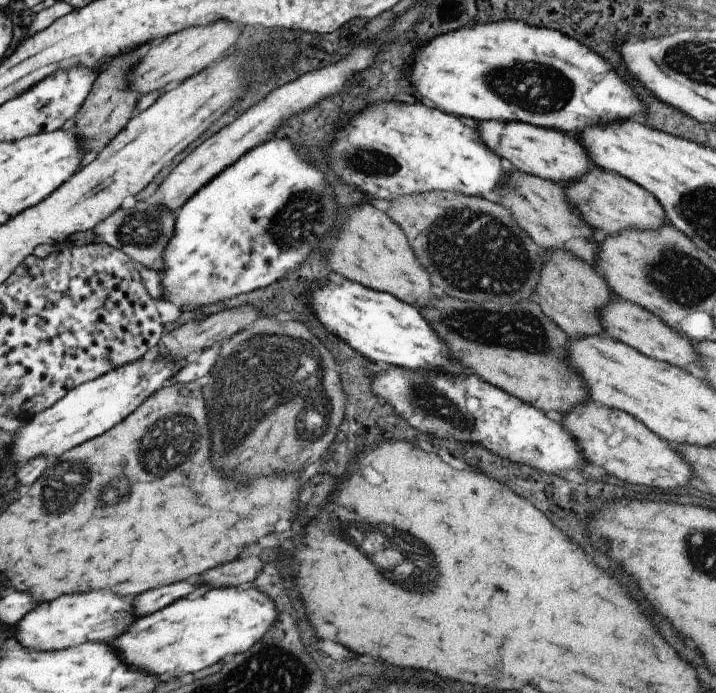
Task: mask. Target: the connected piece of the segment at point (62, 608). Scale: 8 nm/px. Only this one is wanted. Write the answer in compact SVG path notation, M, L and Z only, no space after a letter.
M88 592L60 596L52 602L38 604L36 610L30 610L26 618L16 624L16 640L24 648L36 651L59 651L68 647L80 646L88 642L111 641L120 636L136 620L130 612L130 602L118 598L110 592Z

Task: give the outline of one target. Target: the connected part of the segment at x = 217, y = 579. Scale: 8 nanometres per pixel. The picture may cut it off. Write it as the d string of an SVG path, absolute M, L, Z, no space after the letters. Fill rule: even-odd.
M250 558L250 560L236 560L236 562L228 562L228 564L220 564L216 568L212 568L210 572L206 572L204 576L200 576L202 580L201 593L208 589L240 587L240 584L250 584L256 574L262 568L262 560L260 558Z

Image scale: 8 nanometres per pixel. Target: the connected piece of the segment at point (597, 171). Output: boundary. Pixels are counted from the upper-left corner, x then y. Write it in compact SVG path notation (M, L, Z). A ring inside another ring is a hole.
M590 166L590 170L580 180L574 180L572 184L568 184L564 192L568 198L570 210L574 214L580 212L580 216L594 230L602 230L606 234L620 232L624 228L658 229L664 224L664 209L652 194L648 194L634 181L628 180L620 174L606 172L596 166Z

